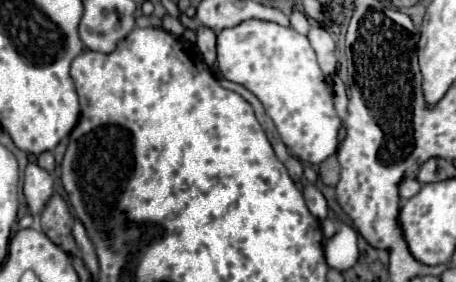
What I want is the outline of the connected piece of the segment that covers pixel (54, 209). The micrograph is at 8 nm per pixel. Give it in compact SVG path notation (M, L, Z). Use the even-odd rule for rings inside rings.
M54 193L52 199L46 203L44 211L40 213L40 225L42 231L60 247L64 249L68 255L78 255L74 237L72 237L72 215L68 211L66 201Z

